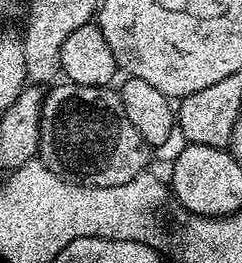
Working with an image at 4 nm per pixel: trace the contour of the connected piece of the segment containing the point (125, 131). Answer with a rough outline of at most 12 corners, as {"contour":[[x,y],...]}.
{"contour":[[61,81],[39,158],[88,187],[127,185],[151,154],[112,86]]}

